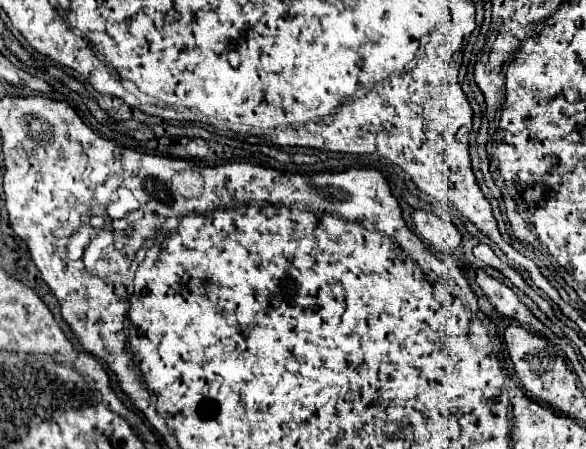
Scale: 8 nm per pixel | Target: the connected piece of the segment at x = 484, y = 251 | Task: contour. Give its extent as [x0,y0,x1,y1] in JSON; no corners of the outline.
[474,243,508,277]

